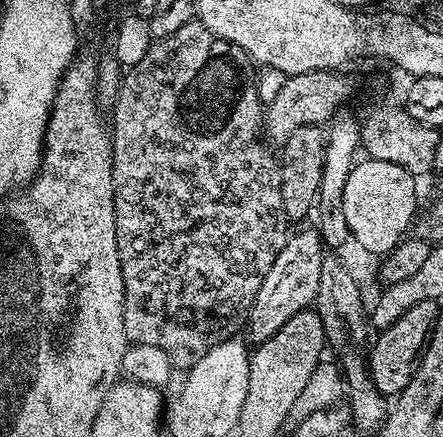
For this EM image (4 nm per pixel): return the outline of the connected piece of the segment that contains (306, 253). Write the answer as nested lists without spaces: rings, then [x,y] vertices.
[[[315,229],[297,231],[288,236],[285,247],[279,249],[279,257],[267,269],[267,277],[263,285],[259,285],[259,293],[255,293],[255,301],[247,316],[247,339],[256,345],[267,341],[267,337],[275,337],[295,313],[306,310],[316,300],[319,289],[319,273],[323,269],[323,261],[327,258],[323,246],[323,236]]]

